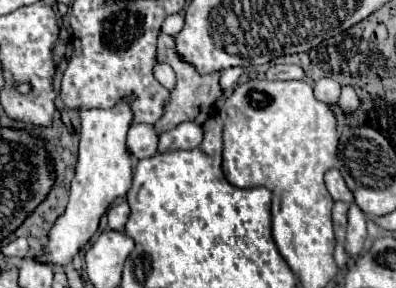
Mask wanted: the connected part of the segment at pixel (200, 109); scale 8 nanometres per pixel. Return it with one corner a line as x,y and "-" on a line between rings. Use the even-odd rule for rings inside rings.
163,31
157,37
157,61
171,65
173,71
175,71
175,75
177,75
177,85
171,91
171,101
165,107
165,115
155,123
157,133
175,129
179,123
185,123
185,121
203,123
213,113
213,107
215,107
217,99
221,97
221,89
219,89
219,83
217,83
219,81
219,73
205,75
205,77
199,75
195,69
191,69
185,61
179,59
179,55
175,53
175,41
173,41
173,37
171,35
165,35

